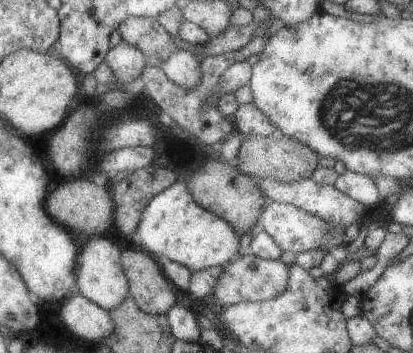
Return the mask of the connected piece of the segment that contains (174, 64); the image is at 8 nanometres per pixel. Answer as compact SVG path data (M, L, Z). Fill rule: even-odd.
M172 51L160 66L180 87L191 90L202 83L201 61L192 52Z

